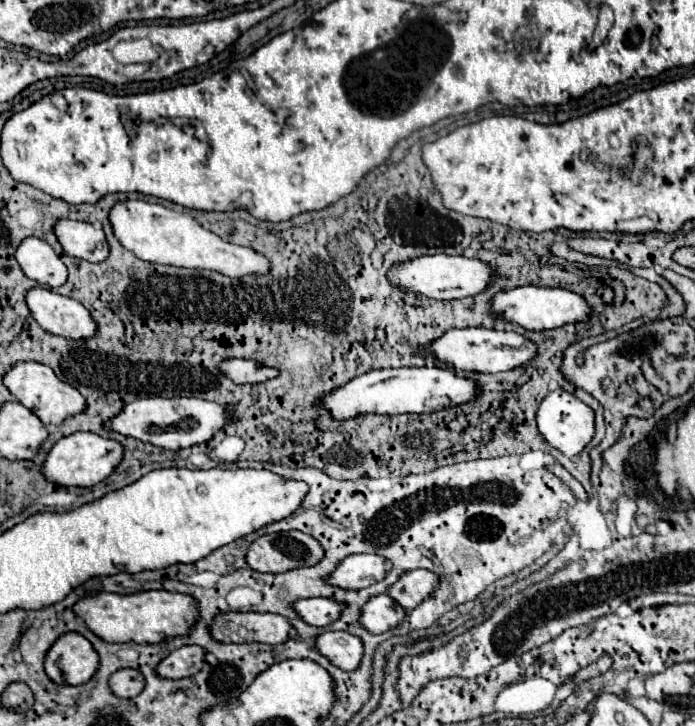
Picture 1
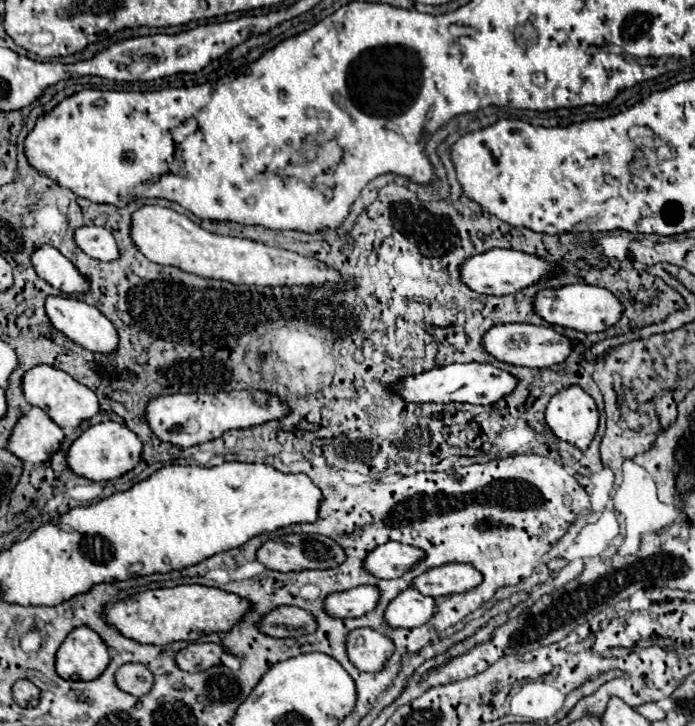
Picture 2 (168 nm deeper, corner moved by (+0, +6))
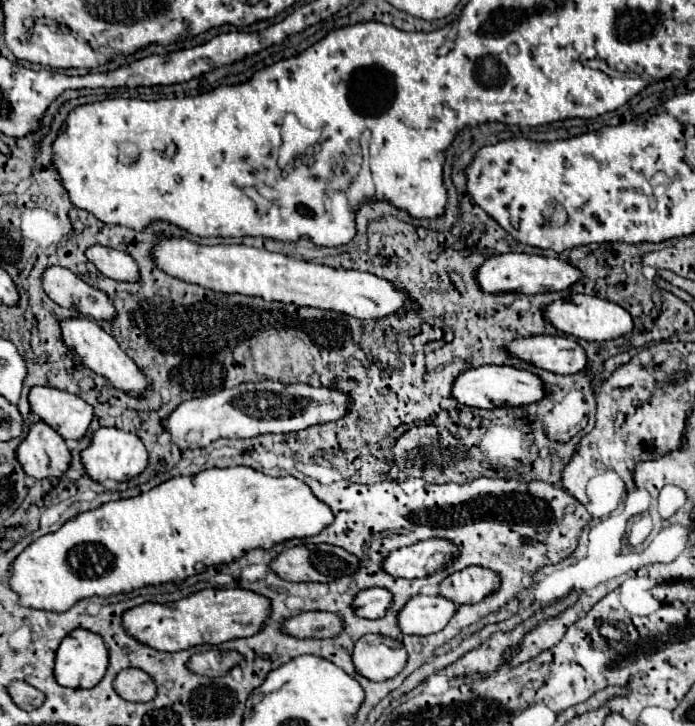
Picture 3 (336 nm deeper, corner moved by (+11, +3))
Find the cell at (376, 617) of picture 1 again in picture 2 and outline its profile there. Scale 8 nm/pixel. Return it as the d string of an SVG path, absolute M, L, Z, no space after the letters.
M404 589L398 593L384 611L384 621L392 627L420 627L434 615L434 599L424 597L416 589Z

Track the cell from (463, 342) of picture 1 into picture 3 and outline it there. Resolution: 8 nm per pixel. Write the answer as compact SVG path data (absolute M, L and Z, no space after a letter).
M567 336L519 338L509 344L509 352L555 374L577 374L587 366L585 350Z

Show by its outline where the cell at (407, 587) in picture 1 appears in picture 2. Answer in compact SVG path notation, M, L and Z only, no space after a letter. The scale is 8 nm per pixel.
M452 563L428 569L412 581L412 587L424 593L426 597L446 597L452 593L462 593L476 587L482 581L482 575L472 565Z

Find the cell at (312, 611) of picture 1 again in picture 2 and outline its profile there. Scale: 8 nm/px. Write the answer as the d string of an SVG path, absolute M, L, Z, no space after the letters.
M360 585L348 591L330 593L324 599L324 611L336 619L362 617L368 611L372 611L376 603L378 603L378 589L370 585Z

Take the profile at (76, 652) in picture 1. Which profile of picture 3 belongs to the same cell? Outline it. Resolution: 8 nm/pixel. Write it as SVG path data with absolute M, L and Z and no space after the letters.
M73 630L63 638L55 658L55 678L67 688L93 688L105 676L109 652L99 634Z

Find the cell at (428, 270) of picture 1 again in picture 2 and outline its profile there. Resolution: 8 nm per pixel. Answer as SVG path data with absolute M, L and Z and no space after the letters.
M490 249L490 251L484 251L484 253L468 257L460 265L460 279L464 281L464 285L468 285L476 293L506 295L506 293L516 293L516 291L536 283L538 279L548 277L552 269L554 267L550 263L546 263L544 259L538 259L538 257L522 253L522 251L514 251L514 249Z

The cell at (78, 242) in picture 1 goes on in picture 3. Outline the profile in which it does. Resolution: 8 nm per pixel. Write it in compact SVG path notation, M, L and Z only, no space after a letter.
M91 246L87 250L87 258L107 278L113 278L117 282L137 282L137 280L141 280L137 262L125 252L105 248L105 246Z

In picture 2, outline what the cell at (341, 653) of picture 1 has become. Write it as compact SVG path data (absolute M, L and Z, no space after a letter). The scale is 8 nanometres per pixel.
M362 627L348 633L346 651L352 665L360 671L380 671L388 655L394 651L394 645L382 631Z

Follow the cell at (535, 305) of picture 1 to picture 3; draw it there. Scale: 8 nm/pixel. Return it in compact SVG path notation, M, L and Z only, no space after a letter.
M573 294L573 300L557 300L545 306L545 318L565 334L571 334L583 340L595 340L595 342L615 340L617 336L625 336L633 330L631 314L623 310L619 304L601 300L597 296L585 296L585 294Z

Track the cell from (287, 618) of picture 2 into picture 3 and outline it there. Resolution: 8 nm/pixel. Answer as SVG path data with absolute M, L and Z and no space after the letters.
M301 612L283 624L283 630L295 638L333 638L341 632L343 618L335 612Z

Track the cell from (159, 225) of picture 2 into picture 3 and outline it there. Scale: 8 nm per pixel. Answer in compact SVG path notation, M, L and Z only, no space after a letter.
M161 238L153 250L155 264L183 282L191 282L213 292L259 296L273 302L291 302L297 306L313 306L321 310L341 312L359 320L379 320L389 314L407 314L417 310L407 290L399 290L393 282L371 272L337 270L313 262L297 260L285 254L273 254L251 246L199 246L185 238Z

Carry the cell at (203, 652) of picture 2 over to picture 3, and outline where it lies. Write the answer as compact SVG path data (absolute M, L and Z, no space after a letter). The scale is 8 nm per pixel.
M209 650L191 656L189 670L199 676L221 676L229 672L231 668L239 666L243 656L239 652L221 652L221 650Z

